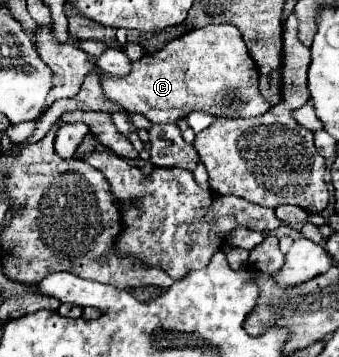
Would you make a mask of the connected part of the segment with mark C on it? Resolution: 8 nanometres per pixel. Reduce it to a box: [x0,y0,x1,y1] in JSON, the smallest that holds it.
[102,25,272,125]

